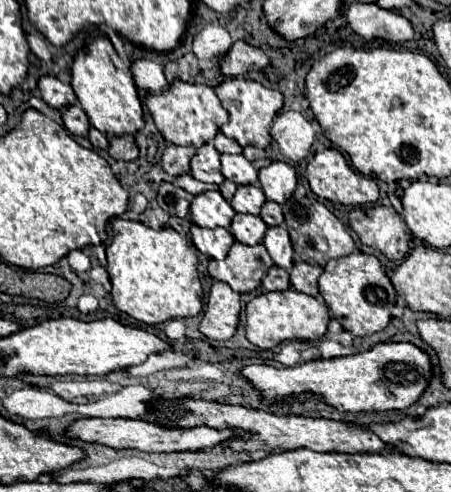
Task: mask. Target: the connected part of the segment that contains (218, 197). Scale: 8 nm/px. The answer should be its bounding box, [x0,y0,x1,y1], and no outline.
[189,191,235,227]

